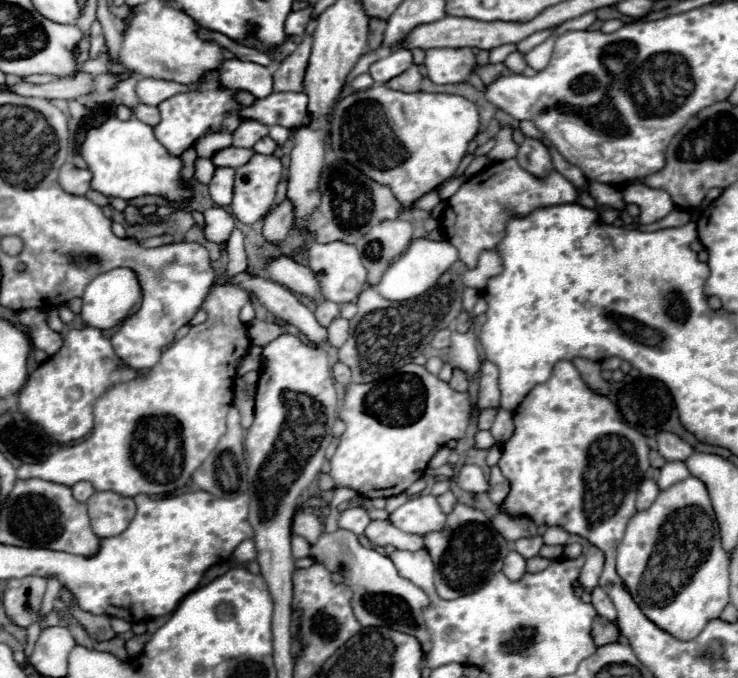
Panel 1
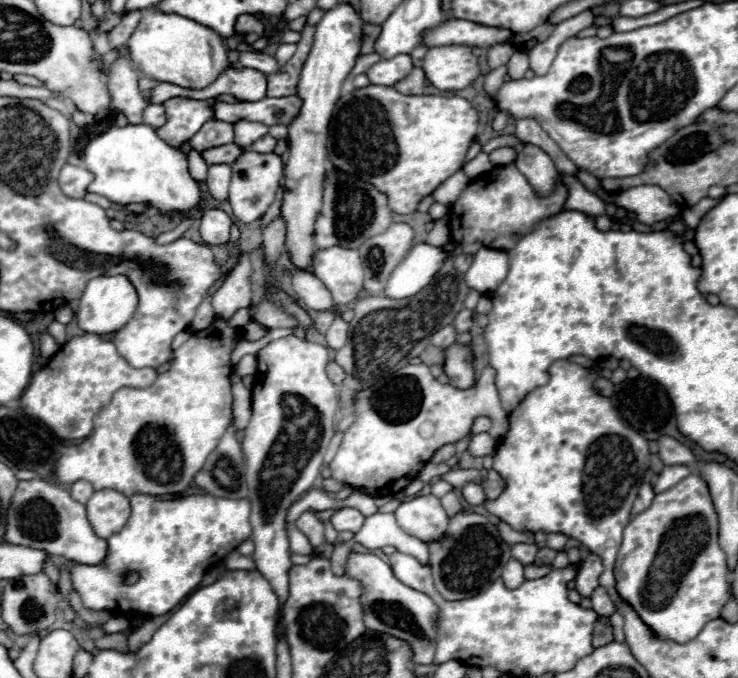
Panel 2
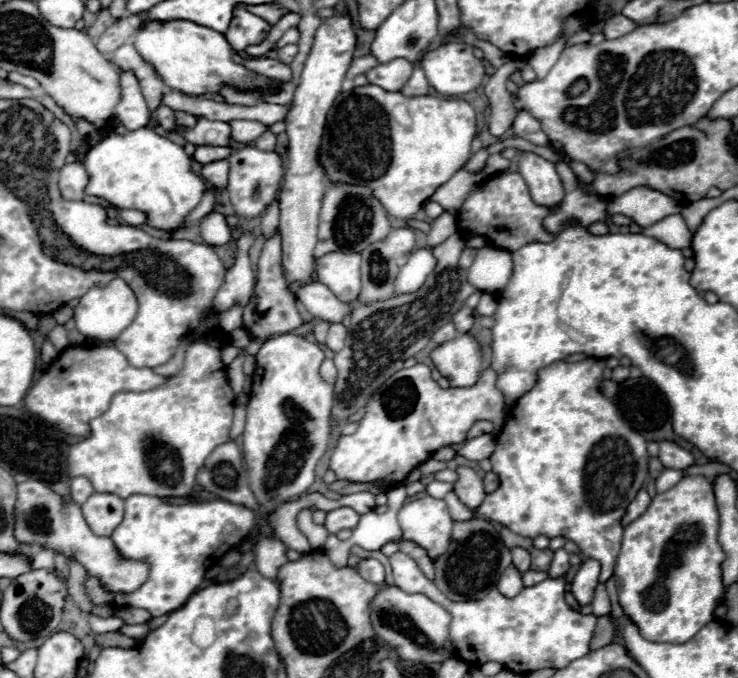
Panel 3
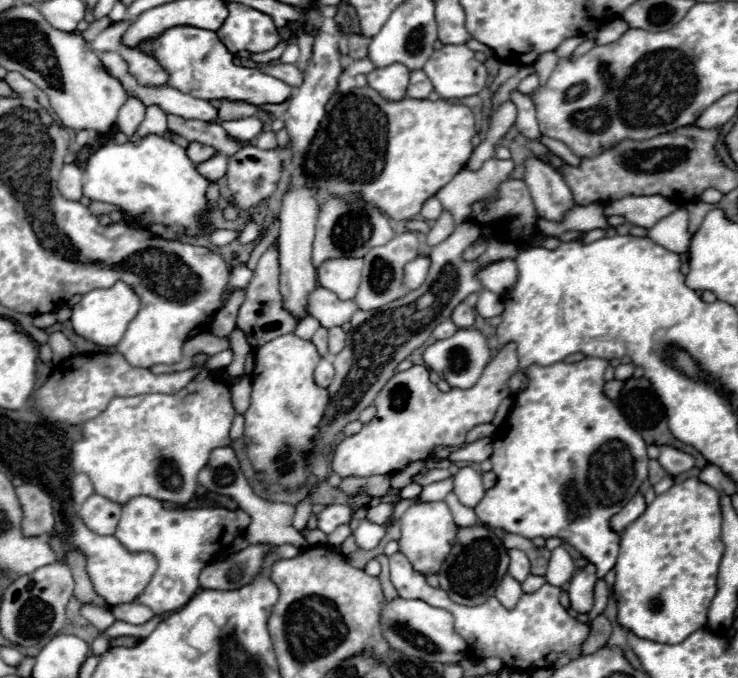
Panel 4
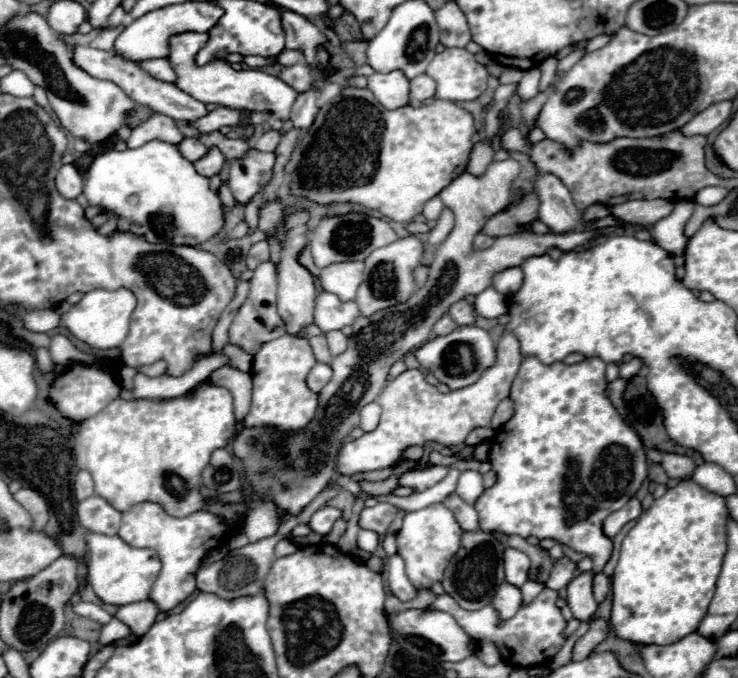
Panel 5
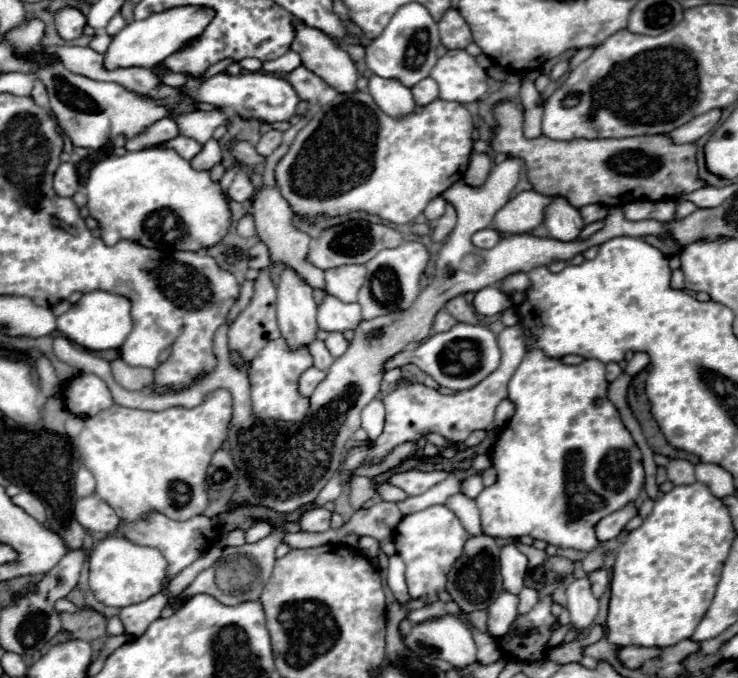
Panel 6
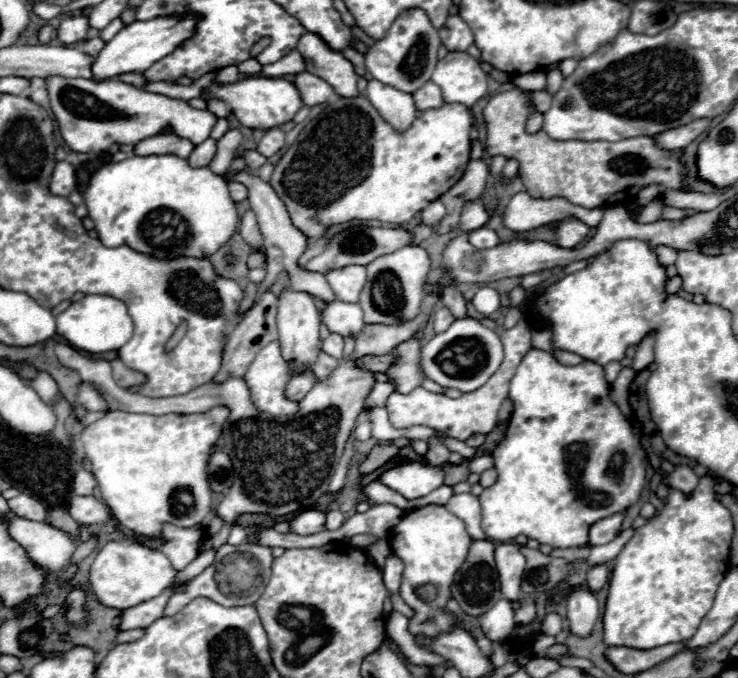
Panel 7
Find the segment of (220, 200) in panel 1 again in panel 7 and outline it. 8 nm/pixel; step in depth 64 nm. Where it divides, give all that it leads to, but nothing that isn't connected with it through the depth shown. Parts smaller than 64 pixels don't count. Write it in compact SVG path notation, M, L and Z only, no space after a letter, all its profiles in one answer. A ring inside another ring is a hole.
M208 138L208 140L204 140L202 144L198 144L194 148L194 152L190 154L188 162L190 162L192 168L202 168L202 166L208 166L212 162L214 154L216 154L216 140Z

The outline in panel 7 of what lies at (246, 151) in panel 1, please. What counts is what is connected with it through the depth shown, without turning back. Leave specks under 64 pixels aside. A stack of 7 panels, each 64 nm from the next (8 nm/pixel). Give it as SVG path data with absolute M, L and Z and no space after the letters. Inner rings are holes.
M158 134L140 140L134 146L134 152L140 156L150 156L150 154L176 154L180 158L188 158L192 154L194 144L190 140L184 140L176 134Z

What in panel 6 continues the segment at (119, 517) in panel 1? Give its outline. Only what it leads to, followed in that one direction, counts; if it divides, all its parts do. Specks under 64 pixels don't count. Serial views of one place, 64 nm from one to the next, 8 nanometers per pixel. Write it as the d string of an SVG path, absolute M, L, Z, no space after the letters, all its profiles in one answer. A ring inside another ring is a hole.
M98 496L80 498L76 502L74 516L90 532L114 534L118 524L120 524L120 518L116 516L116 512L104 500L100 500ZM98 508L100 508L100 512L98 512Z

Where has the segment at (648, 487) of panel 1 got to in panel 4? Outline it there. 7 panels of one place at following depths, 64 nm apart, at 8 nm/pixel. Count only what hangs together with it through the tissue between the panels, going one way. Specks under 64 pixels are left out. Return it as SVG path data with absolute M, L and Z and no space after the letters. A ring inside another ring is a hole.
M636 494L614 518L612 518L612 528L616 532L624 530L630 522L634 522L642 512L646 510L646 502L644 502L644 496L642 494Z

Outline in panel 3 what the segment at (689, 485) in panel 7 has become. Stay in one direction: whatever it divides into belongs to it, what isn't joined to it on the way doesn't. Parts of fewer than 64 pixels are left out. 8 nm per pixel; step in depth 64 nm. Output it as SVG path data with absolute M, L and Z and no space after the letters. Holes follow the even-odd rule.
M672 440L660 442L660 456L658 458L666 468L676 468L676 470L686 470L694 464L694 456Z

